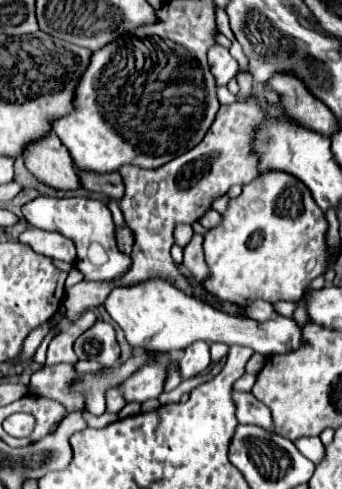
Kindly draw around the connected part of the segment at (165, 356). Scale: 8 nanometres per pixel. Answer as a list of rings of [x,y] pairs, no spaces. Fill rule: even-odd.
[[[153,353],[153,363],[145,365],[145,369],[139,369],[129,377],[119,389],[123,391],[127,401],[143,403],[147,399],[157,399],[163,391],[165,383],[165,365],[169,365],[173,357],[169,353]]]

